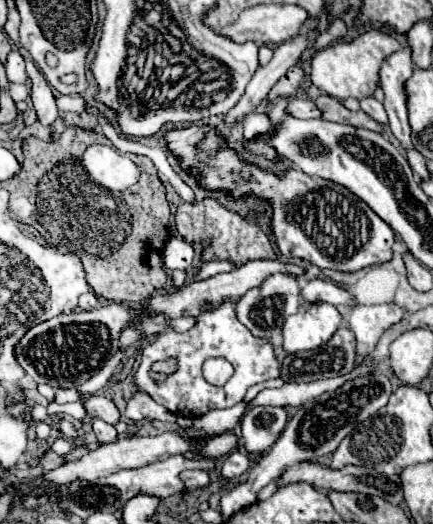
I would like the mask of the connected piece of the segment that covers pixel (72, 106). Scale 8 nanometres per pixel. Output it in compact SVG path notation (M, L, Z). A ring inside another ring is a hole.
M54 93L54 99L56 99L56 107L60 111L94 111L98 113L94 107L90 107L82 97L68 97L68 95L60 95L60 93Z

